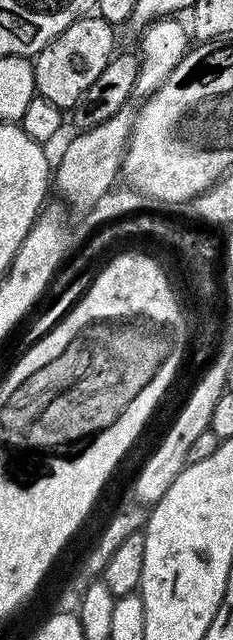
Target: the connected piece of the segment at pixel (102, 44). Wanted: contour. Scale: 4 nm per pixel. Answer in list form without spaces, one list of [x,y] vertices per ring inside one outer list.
[[[85,16],[65,28],[53,42],[46,44],[46,48],[39,50],[32,62],[37,95],[50,100],[50,104],[62,111],[71,111],[78,100],[82,100],[82,92],[98,80],[102,68],[106,68],[112,55],[117,53],[116,34],[112,30],[115,30],[113,23],[105,18]]]

